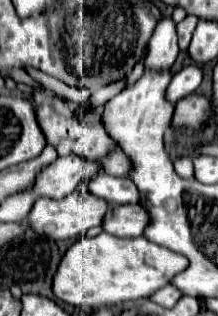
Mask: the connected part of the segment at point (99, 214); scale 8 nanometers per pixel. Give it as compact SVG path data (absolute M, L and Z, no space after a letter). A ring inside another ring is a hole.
M75 190L75 194L69 194L63 200L51 200L51 198L37 198L27 220L29 226L43 236L49 236L53 240L69 240L69 238L77 238L83 232L87 232L89 228L95 226L103 226L105 218L113 212L113 204L109 204L103 198L93 196L91 192L79 192Z

